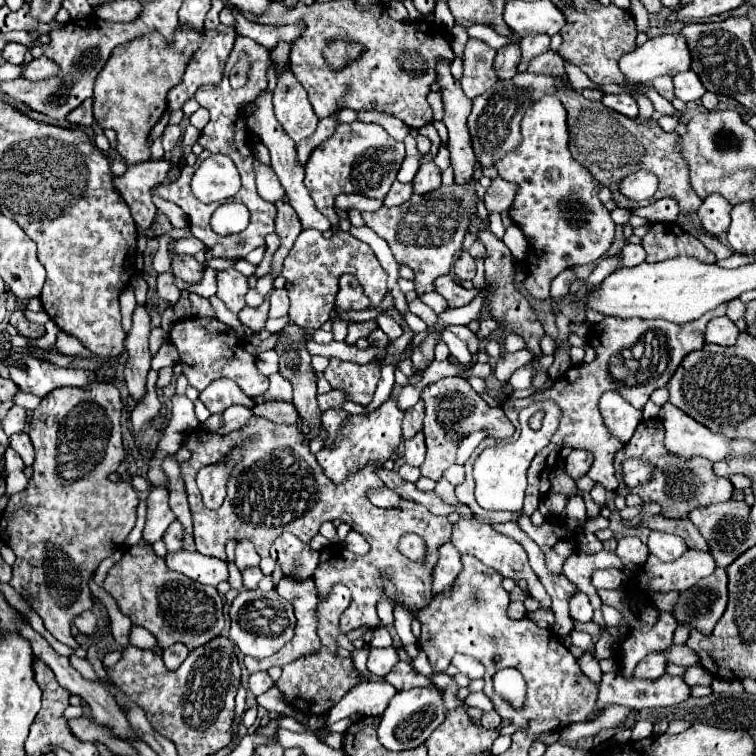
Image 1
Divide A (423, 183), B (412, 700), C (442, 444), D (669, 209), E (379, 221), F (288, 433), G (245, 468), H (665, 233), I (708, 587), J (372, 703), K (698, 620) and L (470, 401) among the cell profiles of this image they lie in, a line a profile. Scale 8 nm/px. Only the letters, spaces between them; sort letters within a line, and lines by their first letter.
A
B
C L
D
E
F G
H
I K
J

